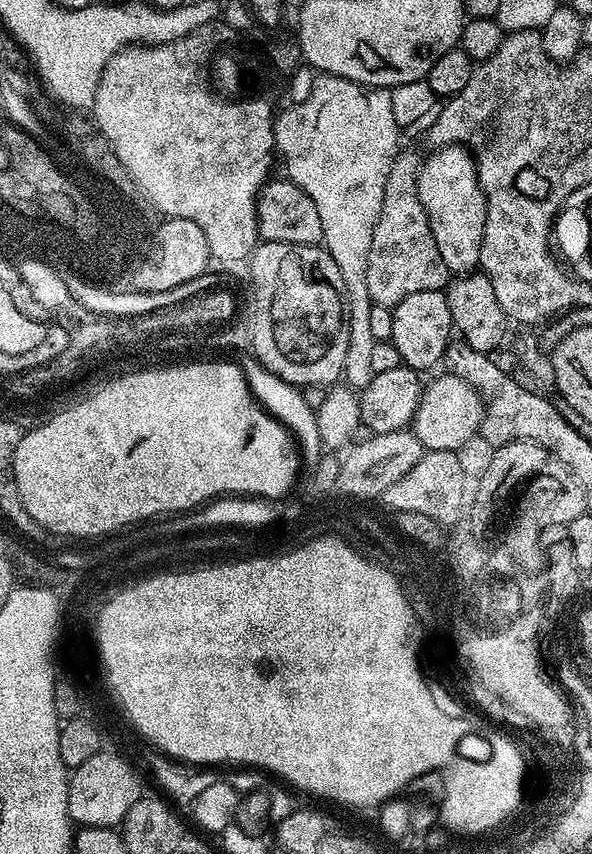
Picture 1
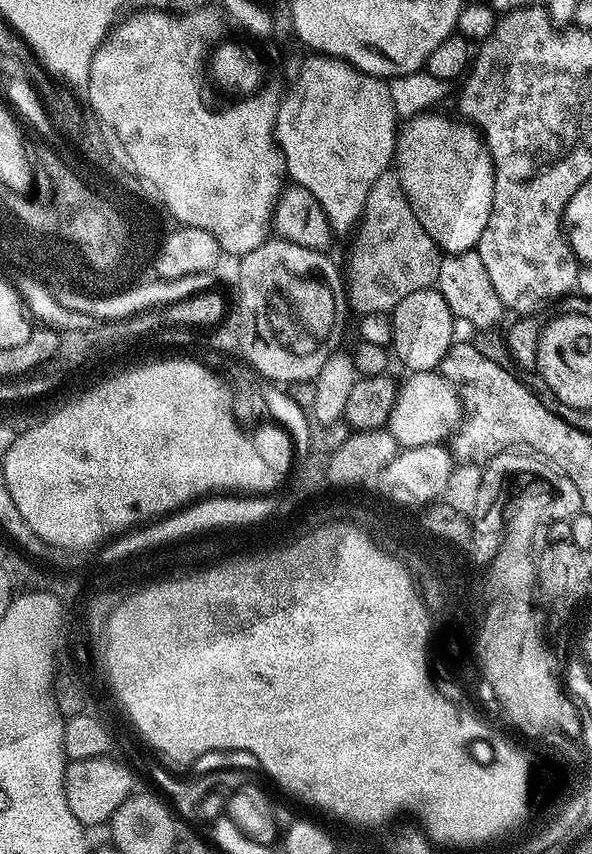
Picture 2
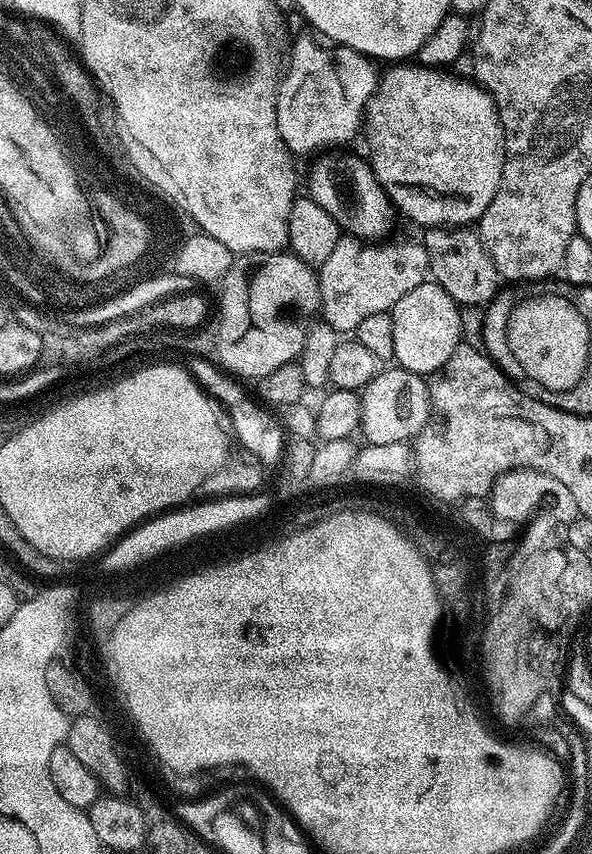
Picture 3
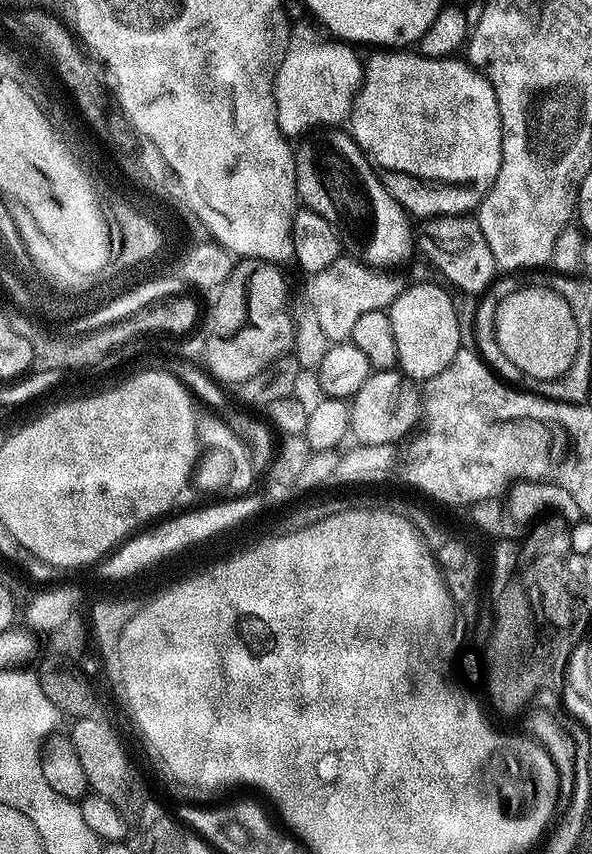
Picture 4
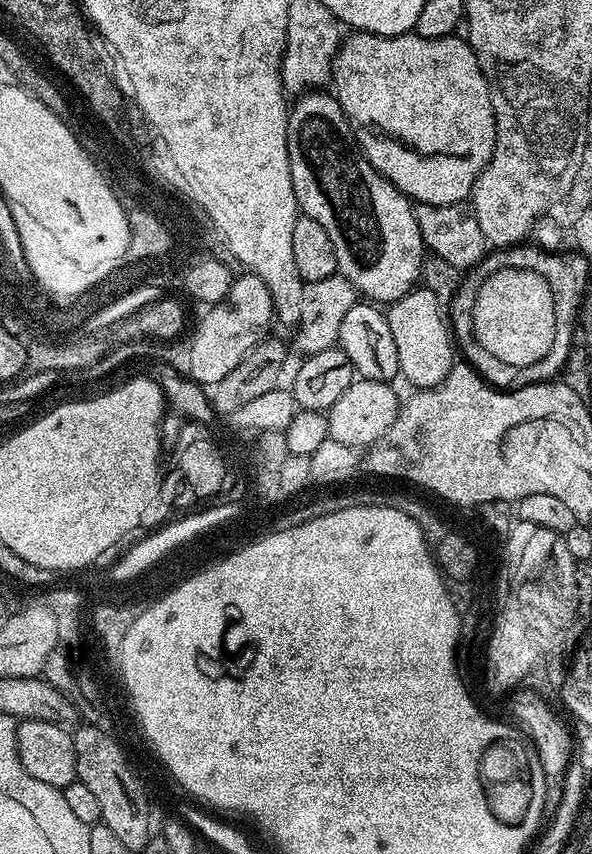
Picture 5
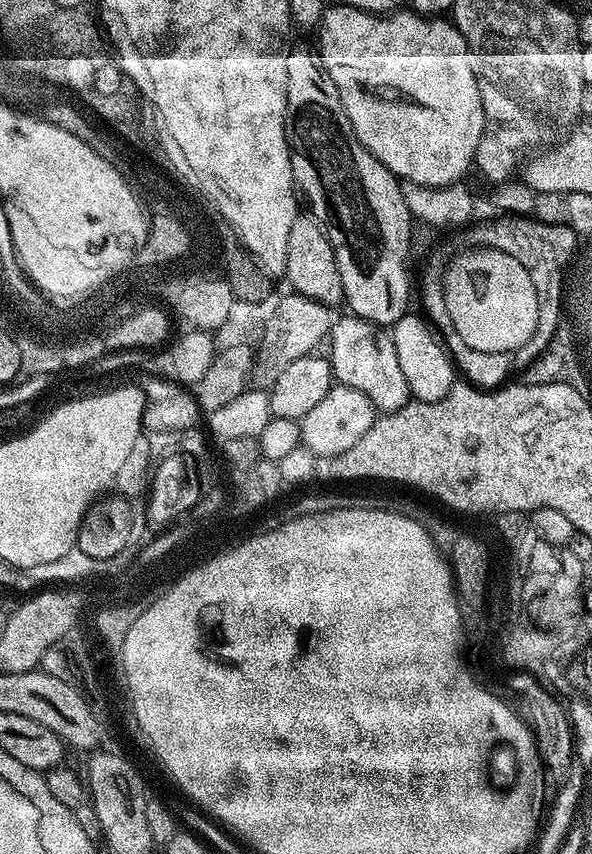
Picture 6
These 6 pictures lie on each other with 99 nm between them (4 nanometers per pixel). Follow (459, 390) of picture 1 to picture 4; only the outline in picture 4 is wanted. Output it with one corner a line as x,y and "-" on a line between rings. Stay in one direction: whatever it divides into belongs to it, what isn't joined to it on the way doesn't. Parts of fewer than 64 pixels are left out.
396,370
373,371
356,395
351,397
350,407
350,432
357,444
405,439
422,420
422,396
417,385

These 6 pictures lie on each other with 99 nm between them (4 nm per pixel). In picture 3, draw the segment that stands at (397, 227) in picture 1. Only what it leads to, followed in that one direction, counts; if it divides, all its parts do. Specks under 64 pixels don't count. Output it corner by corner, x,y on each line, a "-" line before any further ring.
351,234
341,235
338,246
318,268
319,307
324,308
323,323
338,334
351,333
370,314
391,313
392,308
414,286
429,279
428,252
416,240
396,240
379,248
376,242
361,242

